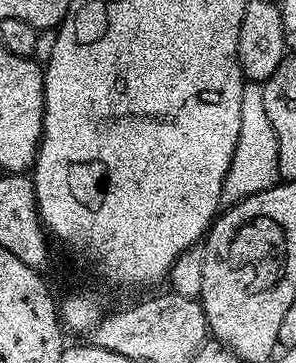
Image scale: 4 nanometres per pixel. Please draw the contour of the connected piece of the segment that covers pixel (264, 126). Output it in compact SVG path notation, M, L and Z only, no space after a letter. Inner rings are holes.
M246 83L242 86L240 99L240 139L236 139L236 151L232 163L224 175L222 200L227 206L243 201L248 195L268 191L268 187L279 184L278 136L264 111L264 91L261 84Z

